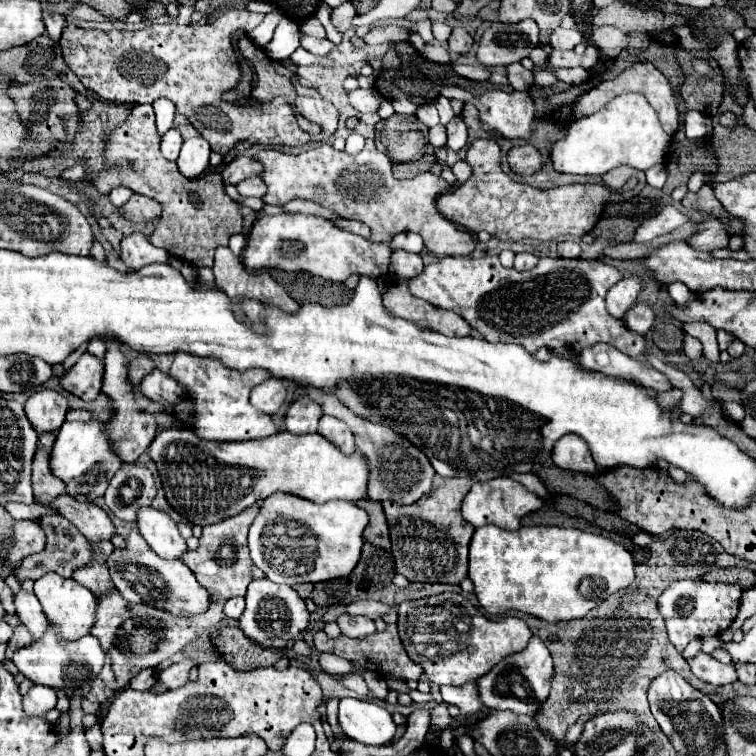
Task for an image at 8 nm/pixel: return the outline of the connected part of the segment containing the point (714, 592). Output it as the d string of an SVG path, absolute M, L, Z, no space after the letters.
M701 578L695 580L675 580L671 582L659 596L657 608L659 614L665 618L667 634L673 646L683 652L685 646L693 636L719 636L723 630L727 630L739 610L739 598L741 598L741 586L739 584L723 584L723 582L705 582Z

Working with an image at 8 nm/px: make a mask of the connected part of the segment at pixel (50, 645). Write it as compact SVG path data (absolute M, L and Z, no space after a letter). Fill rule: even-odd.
M49 624L43 638L31 642L29 646L23 646L23 648L15 650L13 662L19 668L19 672L25 678L29 678L31 682L45 684L45 686L51 686L55 690L63 690L63 694L67 698L83 698L83 696L87 696L91 680L101 670L105 654L99 646L99 640L93 634L85 634L77 640L63 640L57 634L55 628L57 628L55 624ZM81 688L83 688L83 692L77 692Z

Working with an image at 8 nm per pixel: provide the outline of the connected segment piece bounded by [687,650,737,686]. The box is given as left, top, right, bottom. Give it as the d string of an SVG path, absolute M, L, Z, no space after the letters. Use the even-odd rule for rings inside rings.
M699 650L693 658L689 658L687 664L697 678L715 686L731 684L737 680L733 664L721 664L719 660L715 660L711 654L705 654L703 650Z

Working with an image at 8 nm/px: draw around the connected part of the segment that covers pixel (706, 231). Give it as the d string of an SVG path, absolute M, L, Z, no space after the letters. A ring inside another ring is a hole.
M711 218L707 222L701 222L699 224L699 230L697 234L693 234L689 238L689 244L697 250L697 252L705 252L705 254L711 254L713 250L719 250L719 248L727 248L729 246L729 232L727 228L723 226L723 222L719 218Z

